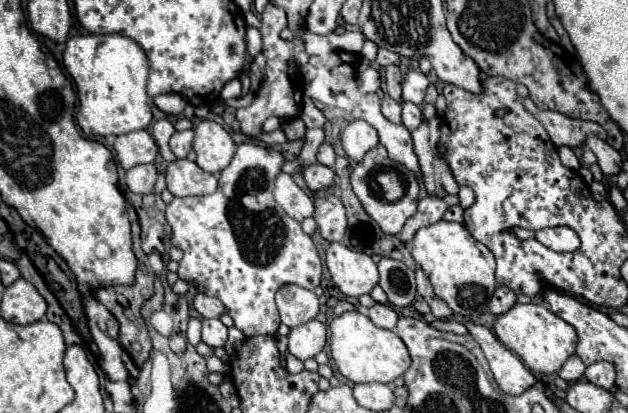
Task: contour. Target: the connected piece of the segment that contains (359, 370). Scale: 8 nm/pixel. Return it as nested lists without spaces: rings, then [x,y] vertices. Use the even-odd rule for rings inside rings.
[[[348,311],[332,319],[330,349],[338,371],[352,383],[394,383],[410,367],[404,341],[394,331],[376,327],[362,311]]]

